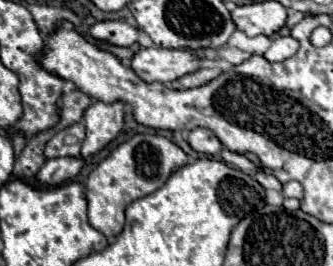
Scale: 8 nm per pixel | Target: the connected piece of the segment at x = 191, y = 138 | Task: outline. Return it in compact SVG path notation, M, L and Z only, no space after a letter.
M195 128L195 130L191 130L189 136L187 136L187 142L189 142L189 146L195 152L207 154L207 156L215 156L223 148L223 144L217 140L217 136L211 130L207 130L207 128Z

